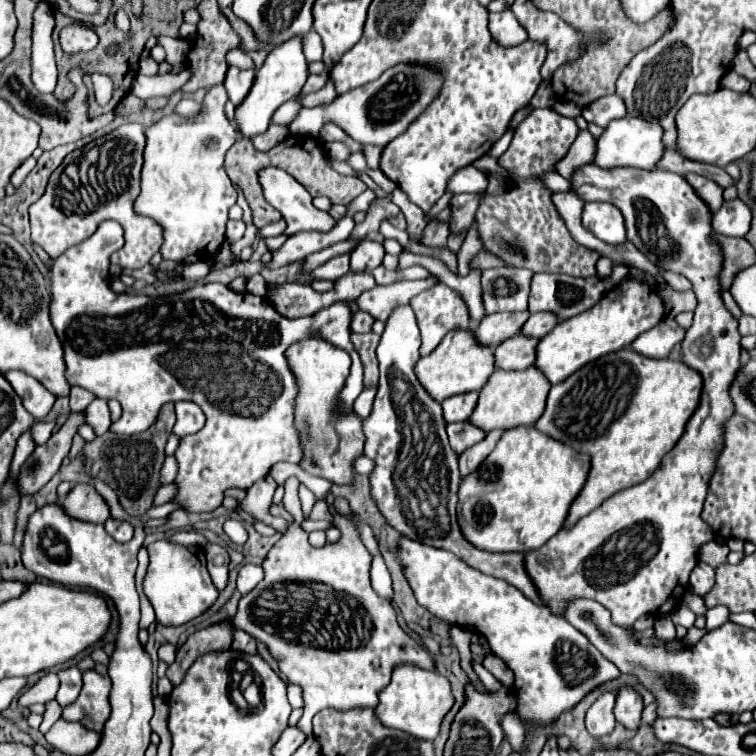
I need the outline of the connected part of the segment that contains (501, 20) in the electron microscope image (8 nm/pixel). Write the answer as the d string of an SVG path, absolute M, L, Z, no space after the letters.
M505 10L501 14L489 14L489 30L491 36L501 44L501 46L517 46L527 40L525 28L517 22L513 12Z

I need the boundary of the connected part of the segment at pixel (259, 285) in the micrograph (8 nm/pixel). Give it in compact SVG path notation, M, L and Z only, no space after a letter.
M261 274L250 277L246 284L246 291L257 296L264 297L267 291L266 281Z

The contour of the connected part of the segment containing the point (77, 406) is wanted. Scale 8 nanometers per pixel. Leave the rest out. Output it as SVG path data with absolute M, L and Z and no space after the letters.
M71 388L69 398L71 398L71 402L69 402L71 412L83 412L95 400L95 394L85 390L85 388Z

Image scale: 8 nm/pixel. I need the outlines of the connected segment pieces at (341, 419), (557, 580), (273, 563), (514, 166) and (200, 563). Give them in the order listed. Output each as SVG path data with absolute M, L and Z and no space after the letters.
M303 340L303 344L293 344L287 352L287 360L299 380L299 398L295 424L301 432L305 458L301 468L313 476L321 476L333 484L349 484L353 480L353 460L363 454L365 436L361 432L361 418L353 412L341 416L337 412L337 394L349 376L351 358L347 352L325 344L323 340Z
M587 164L573 174L571 180L575 192L587 202L611 202L623 216L627 226L627 240L635 244L657 268L683 274L691 280L693 292L699 300L695 310L693 326L687 330L685 340L681 342L681 356L687 366L701 372L703 376L703 394L699 408L691 416L683 436L673 446L673 450L661 460L659 468L641 484L625 488L605 500L597 510L583 516L575 526L559 530L545 546L525 554L525 572L533 580L539 598L555 614L565 616L567 604L573 598L591 598L601 604L607 604L611 610L613 624L621 628L631 628L633 622L643 614L663 616L671 614L683 594L689 590L689 574L697 564L697 550L701 544L713 540L713 530L701 520L701 504L705 500L709 476L713 474L713 464L717 452L721 450L721 430L723 422L733 414L733 404L729 400L729 382L739 370L741 354L741 334L737 330L737 320L729 314L721 300L719 274L723 266L723 254L719 244L713 240L711 228L711 210L693 190L693 186L679 174L667 170L639 170L639 168L613 168L603 170L595 164Z
M295 476L285 482L283 504L293 516L293 524L289 526L287 534L269 550L265 562L261 564L265 578L247 596L241 596L233 626L245 630L251 636L257 636L263 644L267 644L269 652L277 658L279 670L287 676L287 680L305 690L305 712L297 728L309 737L313 733L312 718L319 710L333 708L345 712L353 708L375 708L377 696L381 688L389 684L391 670L395 664L415 662L419 668L435 670L435 660L407 632L401 630L391 600L381 598L373 590L369 578L371 554L359 540L353 522L345 518L345 514L349 514L349 502L345 498L335 498L335 508L339 510L339 514L335 516L335 526L341 530L341 540L337 544L325 544L323 548L313 548L307 542L305 530L301 528L299 480Z
M551 108L533 110L515 128L511 146L497 160L499 166L509 172L511 186L499 196L483 196L475 214L475 226L485 252L499 256L507 266L527 268L531 272L559 272L581 278L595 276L595 262L601 254L577 244L571 238L561 214L551 200L553 192L541 182L545 172L555 172L555 164L565 158L577 134L579 128L575 120L559 116Z
M157 540L147 546L147 552L149 552L149 566L143 578L143 594L151 602L157 622L161 622L163 626L181 626L201 616L215 604L217 590L209 580L207 561L202 548L185 548L169 540Z

